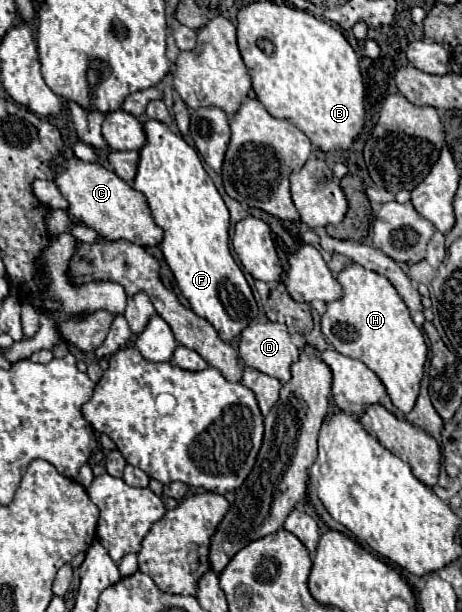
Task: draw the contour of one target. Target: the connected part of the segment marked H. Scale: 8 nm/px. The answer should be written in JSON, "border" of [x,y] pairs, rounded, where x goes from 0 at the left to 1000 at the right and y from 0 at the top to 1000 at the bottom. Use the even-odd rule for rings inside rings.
{"border":[[[755,431],[742,438],[729,451],[734,464],[742,467],[742,484],[725,493],[708,497],[708,510],[695,520],[695,542],[703,546],[703,556],[742,582],[781,588],[794,601],[803,601],[820,621],[829,624],[846,657],[868,670],[868,673],[890,673],[890,667],[903,657],[907,647],[907,627],[916,618],[916,598],[924,588],[924,562],[916,552],[916,542],[894,529],[885,507],[859,474],[846,467],[838,454],[829,454],[816,444],[790,441],[777,431]]]}

